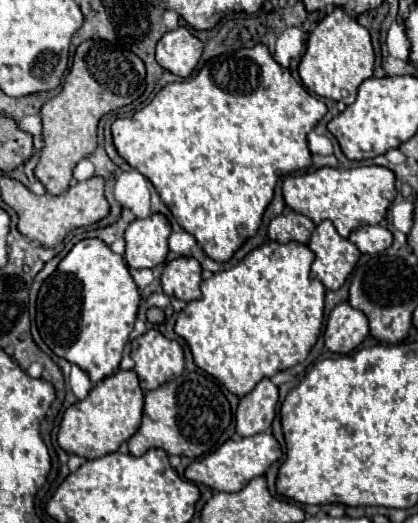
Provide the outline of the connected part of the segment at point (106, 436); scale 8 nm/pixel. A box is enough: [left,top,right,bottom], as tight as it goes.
[57,370,143,460]

